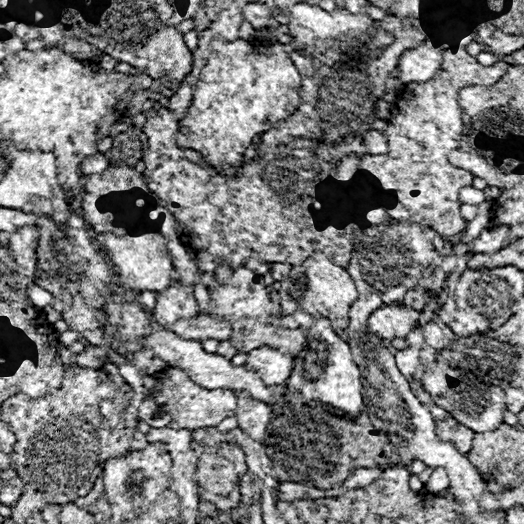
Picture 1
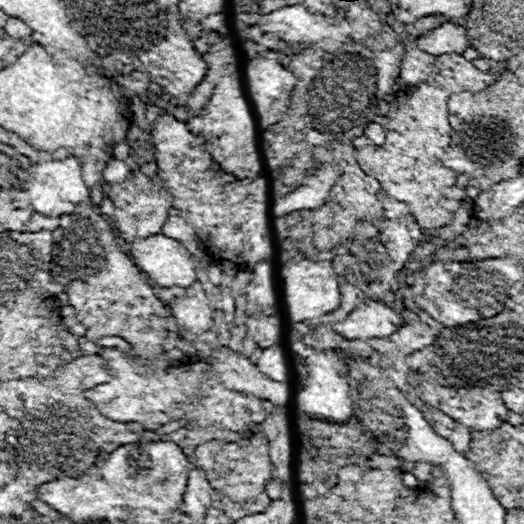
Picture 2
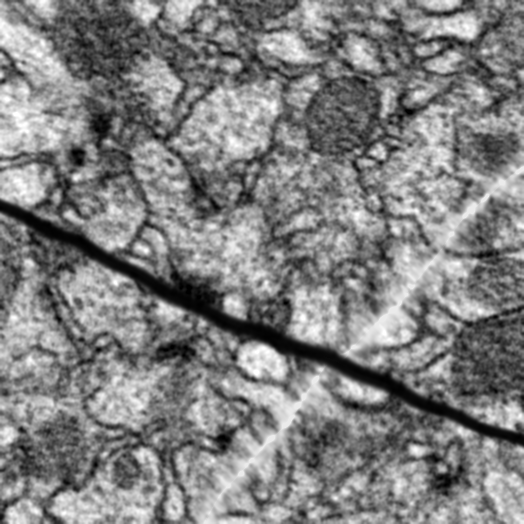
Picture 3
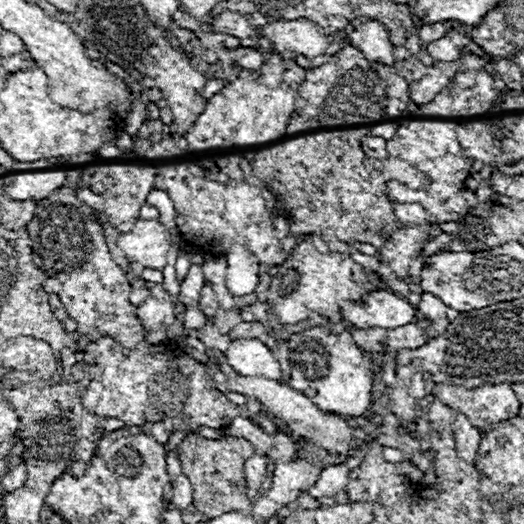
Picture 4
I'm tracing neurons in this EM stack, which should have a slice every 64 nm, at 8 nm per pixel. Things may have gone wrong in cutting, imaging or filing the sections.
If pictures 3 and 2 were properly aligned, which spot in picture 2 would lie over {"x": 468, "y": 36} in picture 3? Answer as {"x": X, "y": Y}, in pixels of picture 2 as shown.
{"x": 456, "y": 15}

